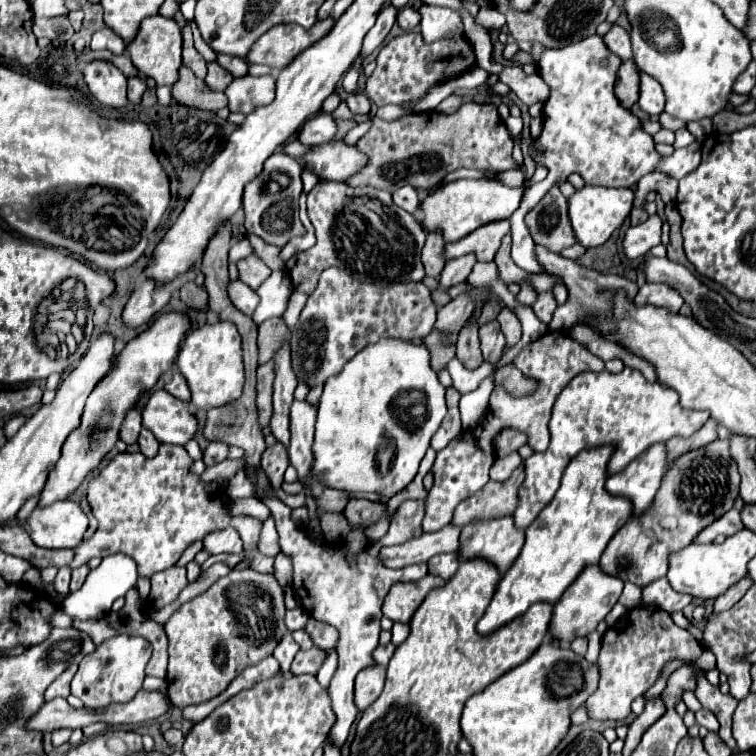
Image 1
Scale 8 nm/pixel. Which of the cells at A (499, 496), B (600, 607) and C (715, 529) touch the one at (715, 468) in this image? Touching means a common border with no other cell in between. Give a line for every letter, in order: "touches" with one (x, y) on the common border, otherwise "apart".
A: apart
B: touches (610, 574)
C: touches (712, 522)

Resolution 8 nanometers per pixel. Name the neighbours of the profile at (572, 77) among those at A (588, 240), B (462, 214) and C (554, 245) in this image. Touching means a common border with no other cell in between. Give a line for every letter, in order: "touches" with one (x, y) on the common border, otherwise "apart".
A: touches (609, 186)
B: touches (519, 204)
C: touches (530, 209)

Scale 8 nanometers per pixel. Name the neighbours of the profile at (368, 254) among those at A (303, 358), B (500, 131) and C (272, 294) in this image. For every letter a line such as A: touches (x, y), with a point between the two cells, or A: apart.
A: touches (358, 280)
B: touches (368, 186)
C: touches (289, 280)

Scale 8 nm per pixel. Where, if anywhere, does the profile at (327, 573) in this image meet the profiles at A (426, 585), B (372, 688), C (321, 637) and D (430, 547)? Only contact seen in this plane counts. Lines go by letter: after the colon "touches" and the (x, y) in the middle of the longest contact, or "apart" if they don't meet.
A: touches (393, 584)
B: touches (353, 687)
C: touches (330, 626)
D: touches (397, 544)

